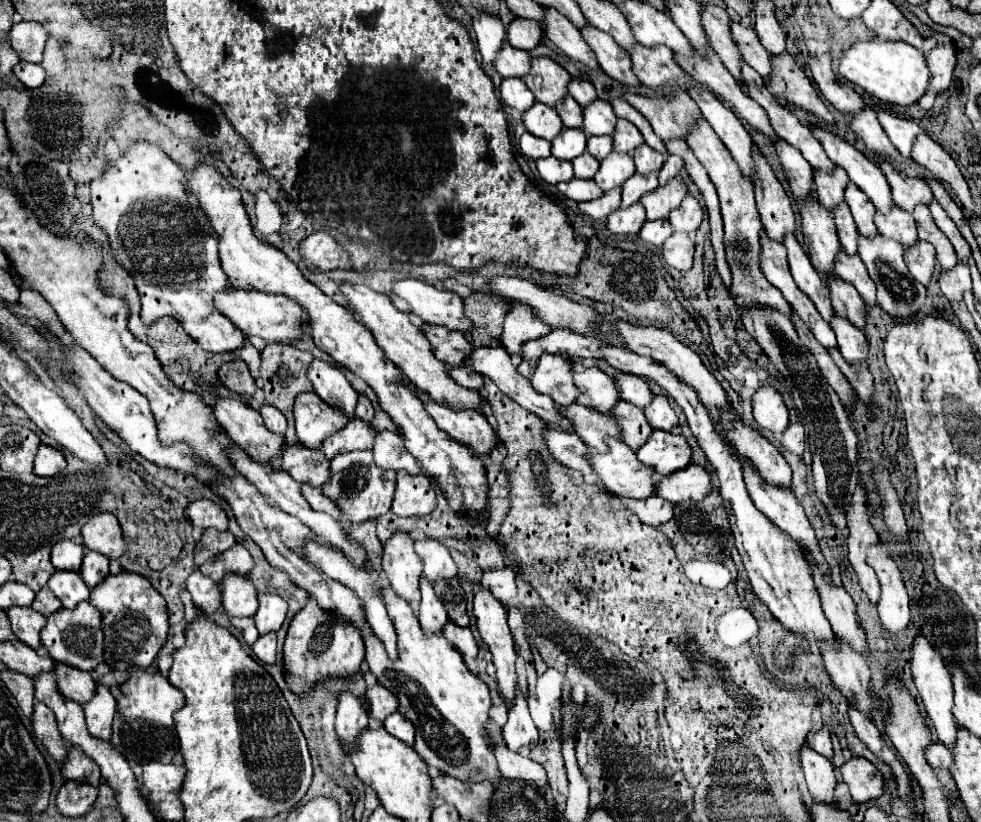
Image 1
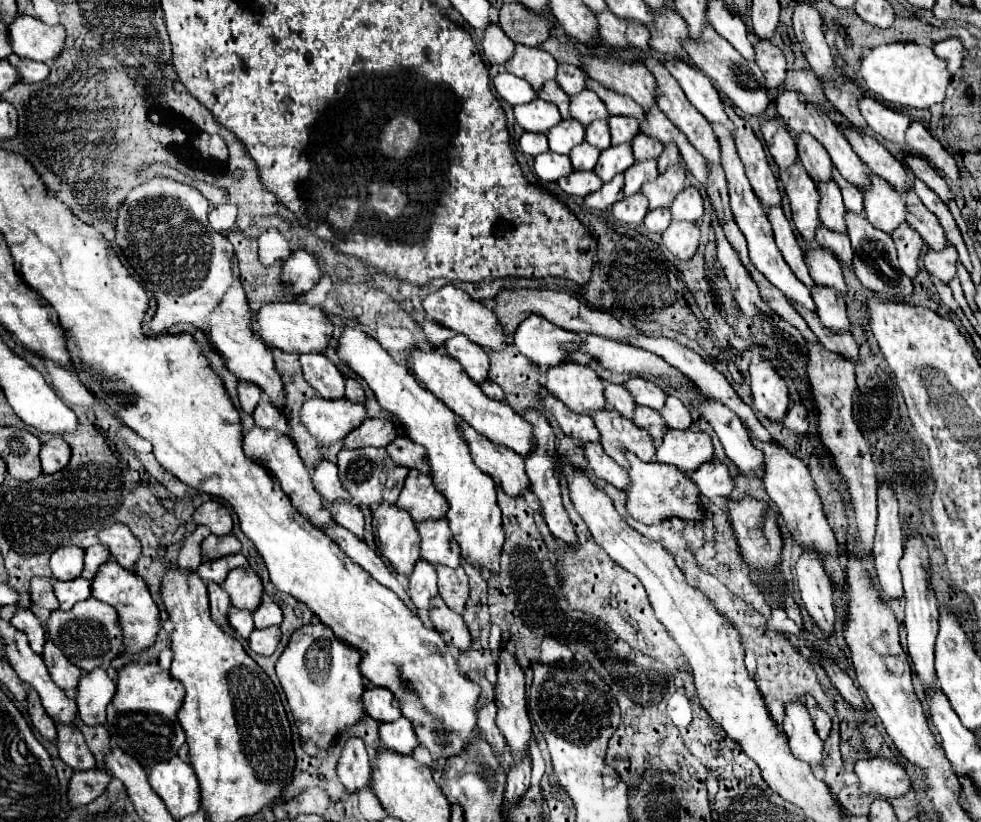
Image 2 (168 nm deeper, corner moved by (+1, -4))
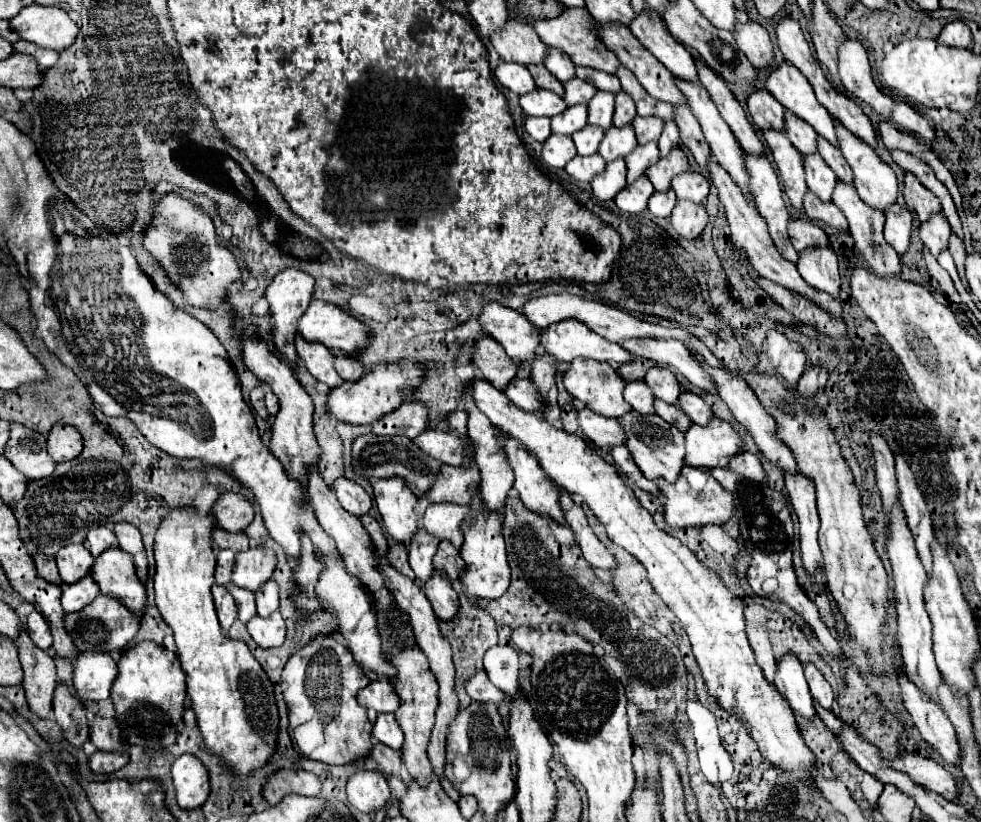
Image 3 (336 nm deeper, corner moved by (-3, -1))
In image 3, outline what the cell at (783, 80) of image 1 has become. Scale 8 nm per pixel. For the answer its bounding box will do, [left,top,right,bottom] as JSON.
[733,21,775,69]

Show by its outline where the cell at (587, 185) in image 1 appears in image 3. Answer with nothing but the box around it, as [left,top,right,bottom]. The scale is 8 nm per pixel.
[565,153,605,181]

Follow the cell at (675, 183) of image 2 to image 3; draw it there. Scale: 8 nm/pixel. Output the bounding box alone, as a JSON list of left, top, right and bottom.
[645,147,689,191]

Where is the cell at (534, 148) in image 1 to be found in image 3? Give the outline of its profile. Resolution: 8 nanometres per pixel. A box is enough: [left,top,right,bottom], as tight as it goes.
[525,117,551,141]

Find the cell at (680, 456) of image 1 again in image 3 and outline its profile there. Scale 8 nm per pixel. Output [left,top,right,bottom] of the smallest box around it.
[685,417,743,467]

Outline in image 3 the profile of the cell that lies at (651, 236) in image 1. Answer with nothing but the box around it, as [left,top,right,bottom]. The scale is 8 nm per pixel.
[649,189,675,217]

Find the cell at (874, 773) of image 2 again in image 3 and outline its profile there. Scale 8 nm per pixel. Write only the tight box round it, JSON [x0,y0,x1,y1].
[891,755,959,801]

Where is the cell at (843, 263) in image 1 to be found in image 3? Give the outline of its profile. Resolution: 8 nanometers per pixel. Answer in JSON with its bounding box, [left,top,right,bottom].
[803,191,847,229]

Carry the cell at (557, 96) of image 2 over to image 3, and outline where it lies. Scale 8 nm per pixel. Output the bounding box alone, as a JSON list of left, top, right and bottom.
[529,63,563,95]

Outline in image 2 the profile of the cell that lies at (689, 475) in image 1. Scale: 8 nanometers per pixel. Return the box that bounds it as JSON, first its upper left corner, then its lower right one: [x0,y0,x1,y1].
[689,460,733,500]

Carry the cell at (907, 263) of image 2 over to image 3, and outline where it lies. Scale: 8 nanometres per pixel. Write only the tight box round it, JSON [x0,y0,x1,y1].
[885,203,911,255]

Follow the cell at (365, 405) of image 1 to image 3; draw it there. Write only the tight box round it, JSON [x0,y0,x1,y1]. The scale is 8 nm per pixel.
[335,353,363,381]

